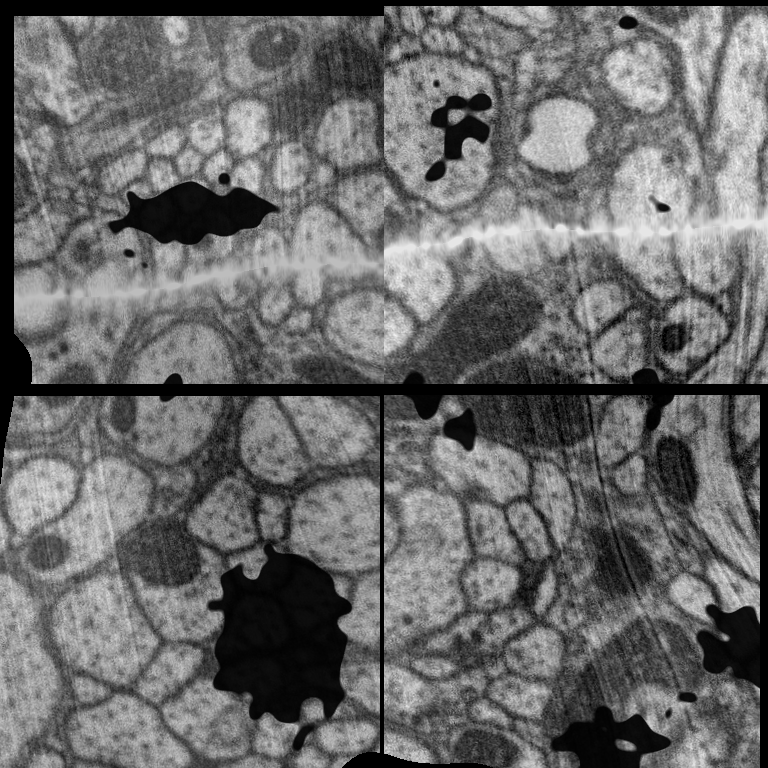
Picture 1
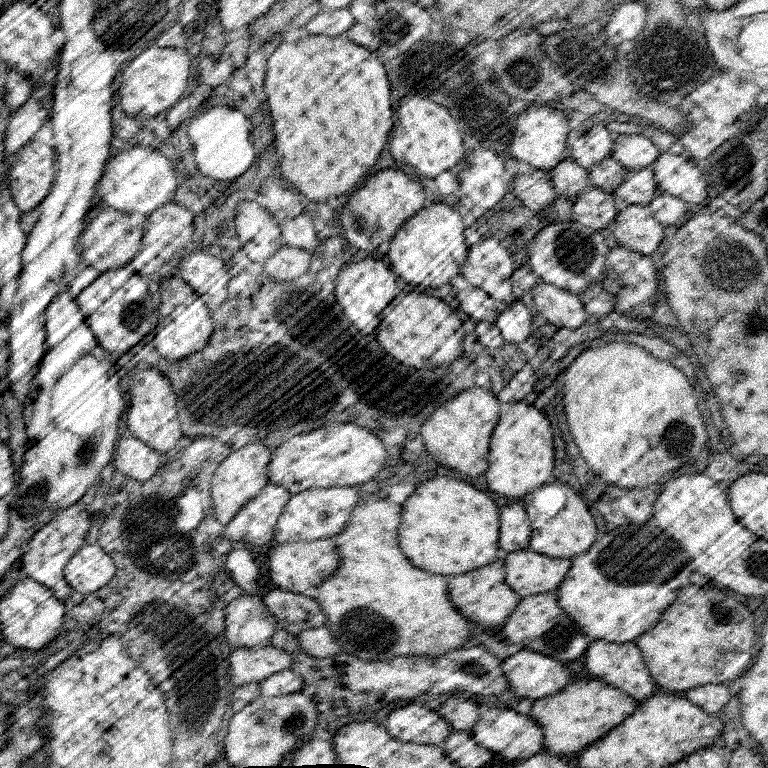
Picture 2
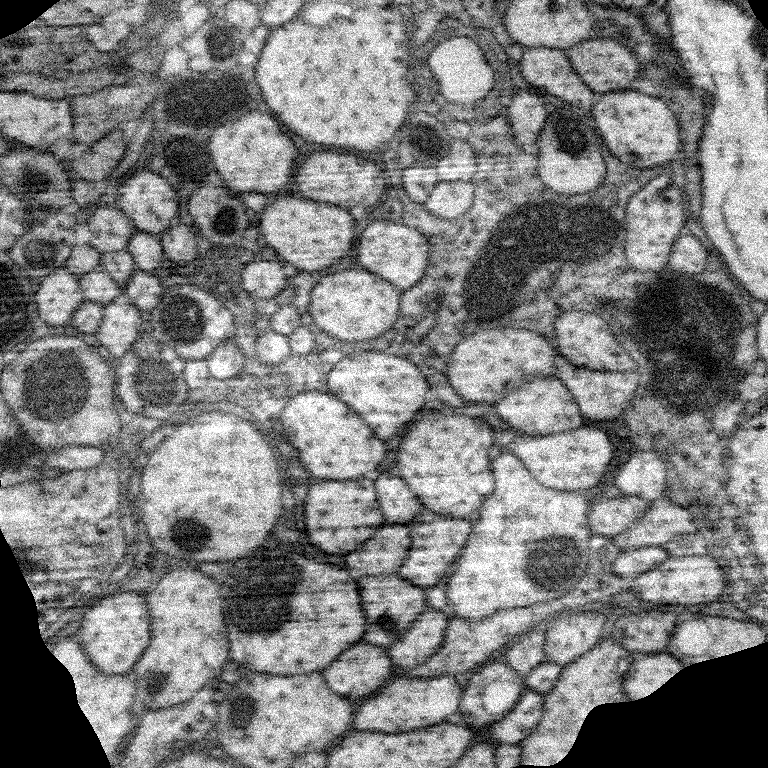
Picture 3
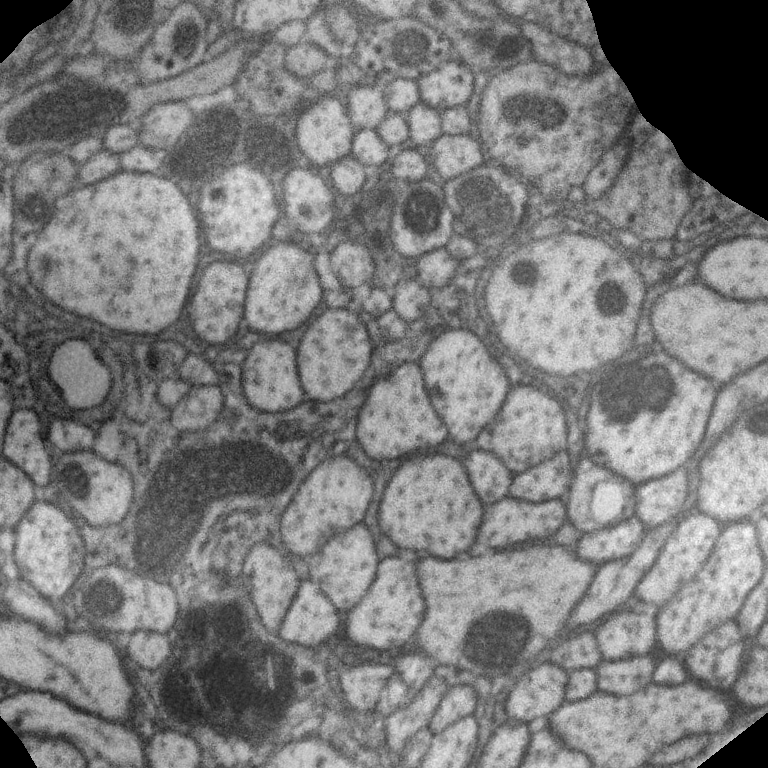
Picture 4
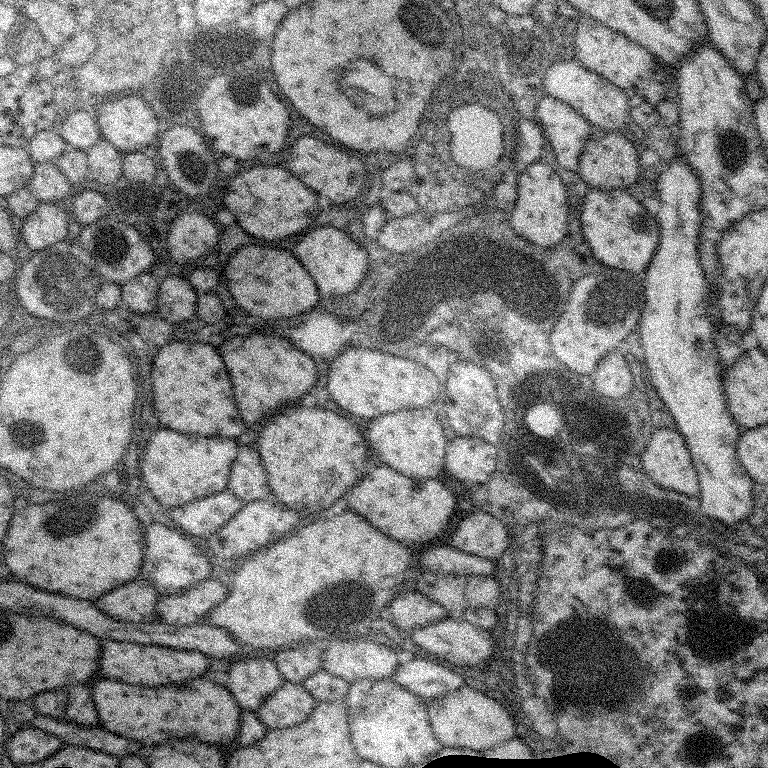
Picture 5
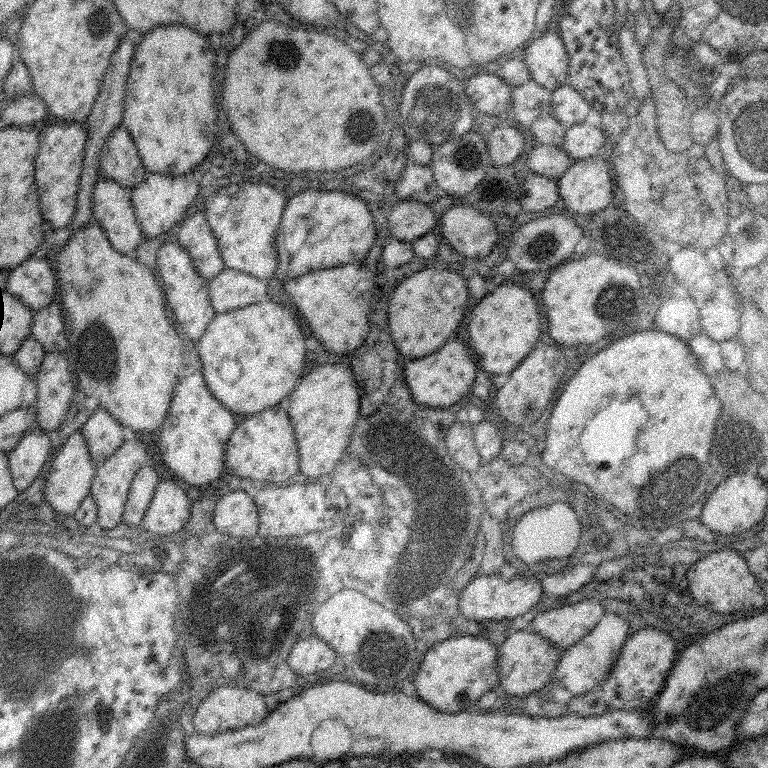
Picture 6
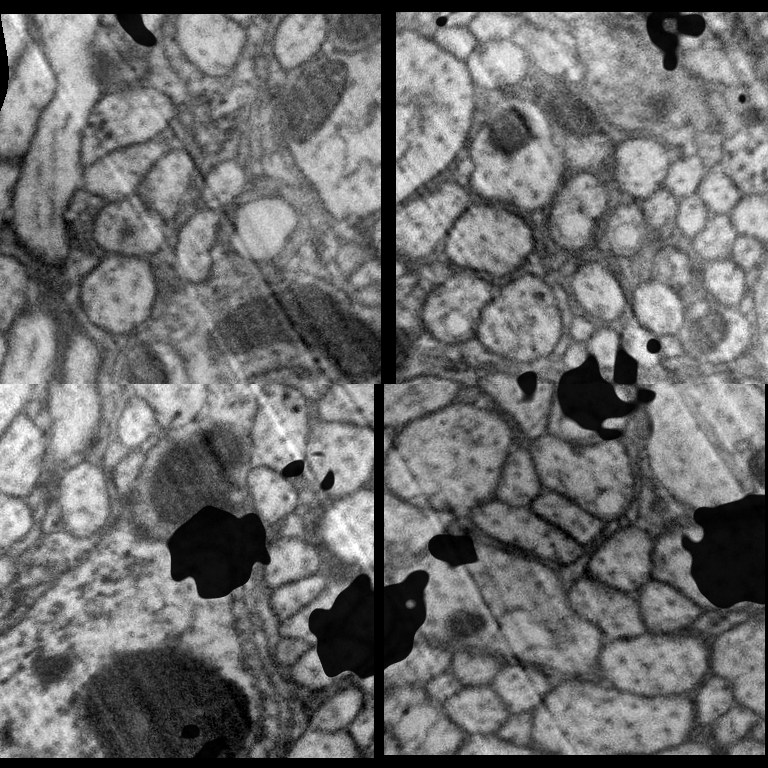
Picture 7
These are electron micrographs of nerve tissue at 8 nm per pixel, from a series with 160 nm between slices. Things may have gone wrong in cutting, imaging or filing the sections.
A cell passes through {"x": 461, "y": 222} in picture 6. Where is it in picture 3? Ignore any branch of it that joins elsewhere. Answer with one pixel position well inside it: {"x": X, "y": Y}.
{"x": 263, "y": 280}

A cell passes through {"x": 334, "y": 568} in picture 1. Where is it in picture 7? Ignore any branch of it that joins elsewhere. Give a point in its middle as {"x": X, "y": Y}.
{"x": 450, "y": 458}

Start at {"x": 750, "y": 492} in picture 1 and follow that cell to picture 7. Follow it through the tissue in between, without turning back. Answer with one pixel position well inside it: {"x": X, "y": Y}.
{"x": 12, "y": 470}

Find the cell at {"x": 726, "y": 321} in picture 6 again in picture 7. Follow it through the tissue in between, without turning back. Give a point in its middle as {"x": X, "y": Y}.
{"x": 486, "y": 25}

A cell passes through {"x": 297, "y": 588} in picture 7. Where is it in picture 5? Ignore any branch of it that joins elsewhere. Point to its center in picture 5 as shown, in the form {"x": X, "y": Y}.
{"x": 444, "y": 560}

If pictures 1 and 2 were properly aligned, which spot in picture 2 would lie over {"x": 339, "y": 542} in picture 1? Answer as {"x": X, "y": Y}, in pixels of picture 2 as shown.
{"x": 456, "y": 547}

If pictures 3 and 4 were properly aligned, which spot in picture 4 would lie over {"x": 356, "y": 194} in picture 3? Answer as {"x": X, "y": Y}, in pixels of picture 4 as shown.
{"x": 225, "y": 314}

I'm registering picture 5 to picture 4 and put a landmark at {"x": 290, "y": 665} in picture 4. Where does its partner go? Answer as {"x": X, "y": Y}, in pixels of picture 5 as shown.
{"x": 518, "y": 477}

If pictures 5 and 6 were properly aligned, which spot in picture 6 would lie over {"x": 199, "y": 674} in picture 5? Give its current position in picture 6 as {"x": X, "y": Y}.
{"x": 40, "y": 226}

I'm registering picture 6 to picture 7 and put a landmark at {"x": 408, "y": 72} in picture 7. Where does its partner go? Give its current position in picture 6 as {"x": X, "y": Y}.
{"x": 675, "y": 395}

